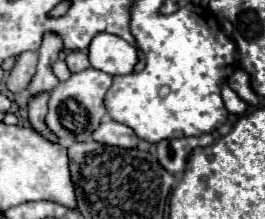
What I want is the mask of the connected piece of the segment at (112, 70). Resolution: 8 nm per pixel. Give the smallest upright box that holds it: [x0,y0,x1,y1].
[89,32,137,76]

